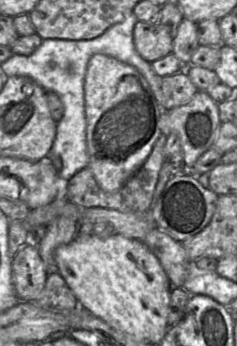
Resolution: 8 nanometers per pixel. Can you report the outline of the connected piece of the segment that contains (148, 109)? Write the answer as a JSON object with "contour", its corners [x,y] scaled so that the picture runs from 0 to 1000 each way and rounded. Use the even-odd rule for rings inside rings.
{"contour":[[[401,156],[371,179],[354,228],[354,292],[371,486],[430,549],[485,558],[599,483],[633,448],[684,387],[671,347],[688,318],[624,237],[574,197],[439,156]]]}

